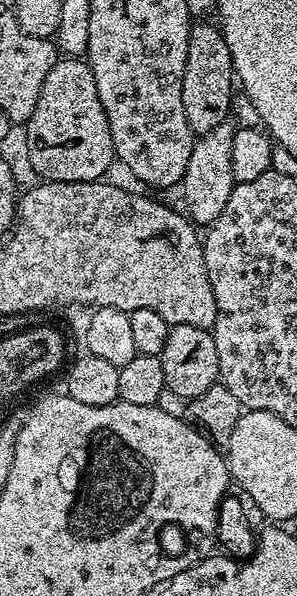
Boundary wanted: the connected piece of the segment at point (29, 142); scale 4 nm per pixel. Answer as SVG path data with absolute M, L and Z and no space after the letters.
M62 57L48 69L40 101L32 109L32 117L24 124L26 155L37 178L51 183L93 183L101 180L110 166L115 166L114 142L108 129L100 93L96 93L96 77L82 57Z

